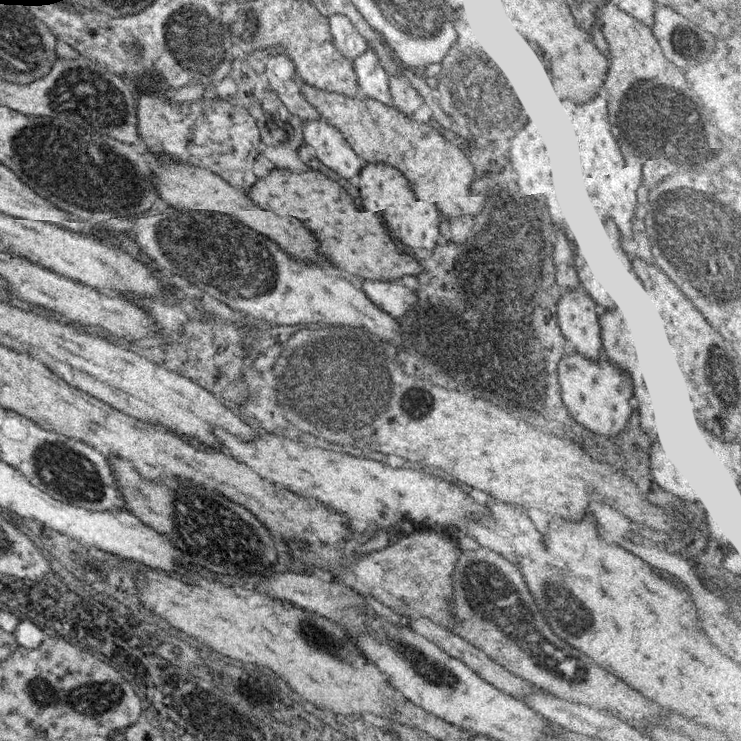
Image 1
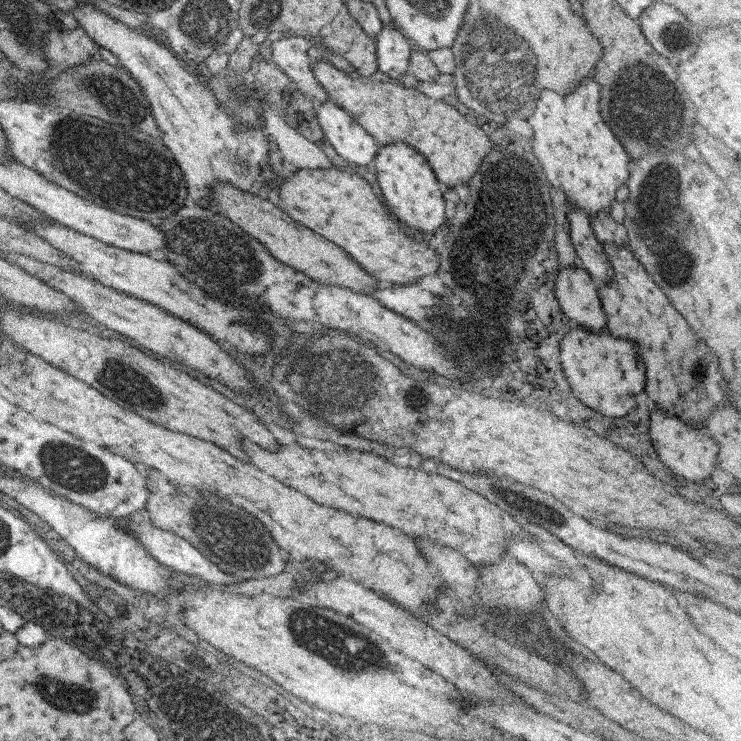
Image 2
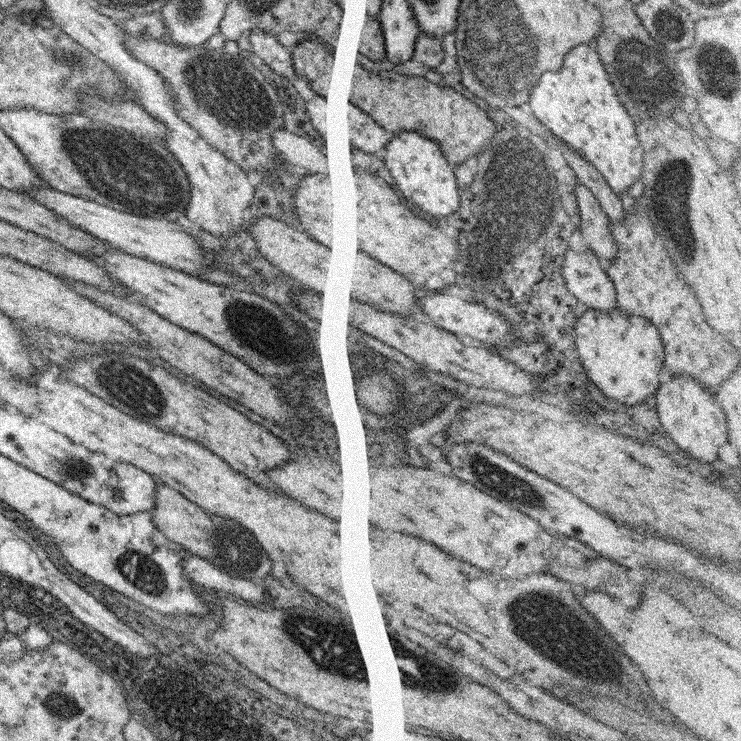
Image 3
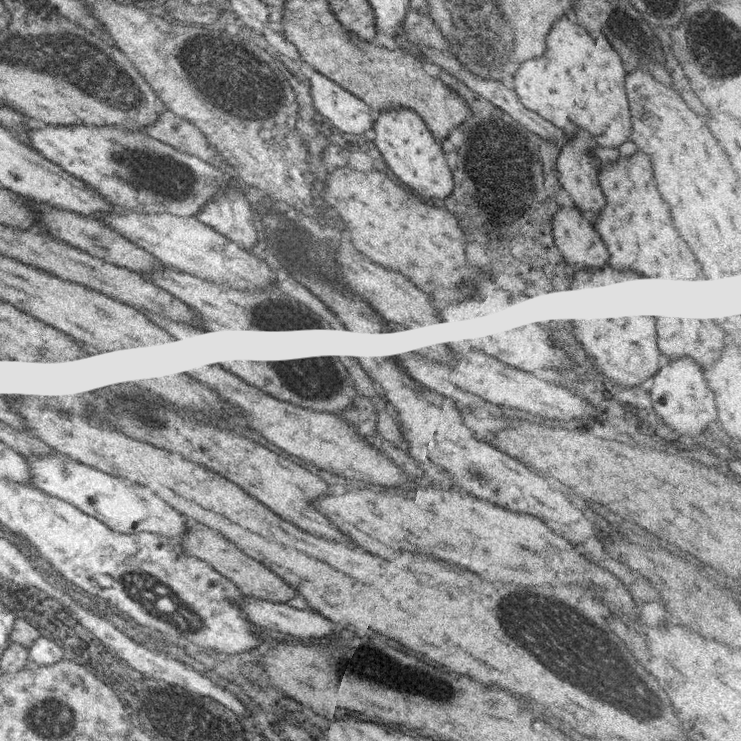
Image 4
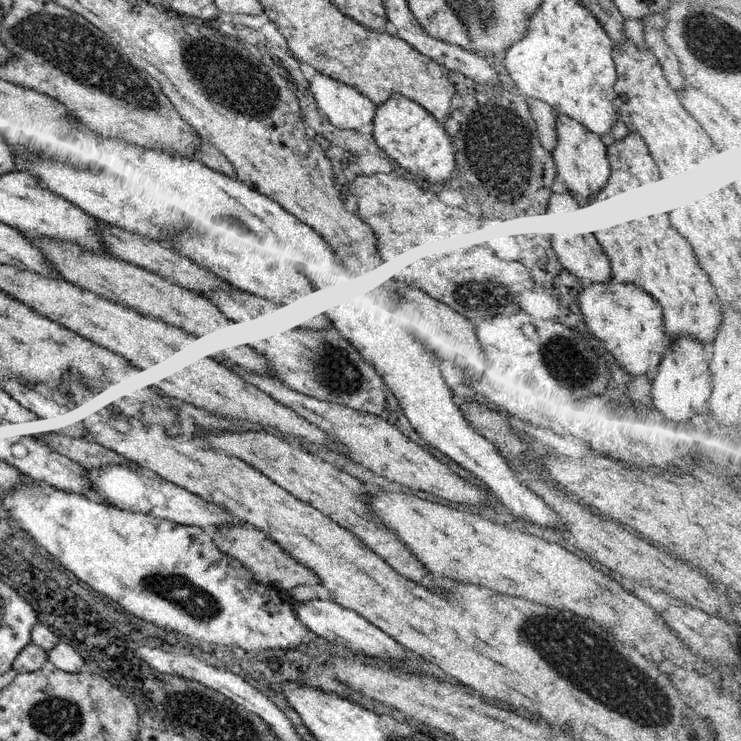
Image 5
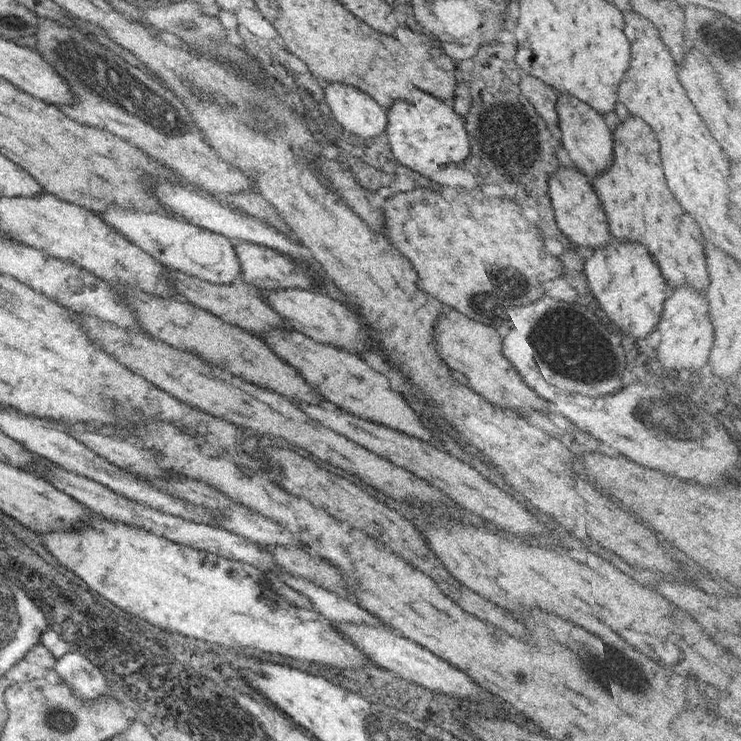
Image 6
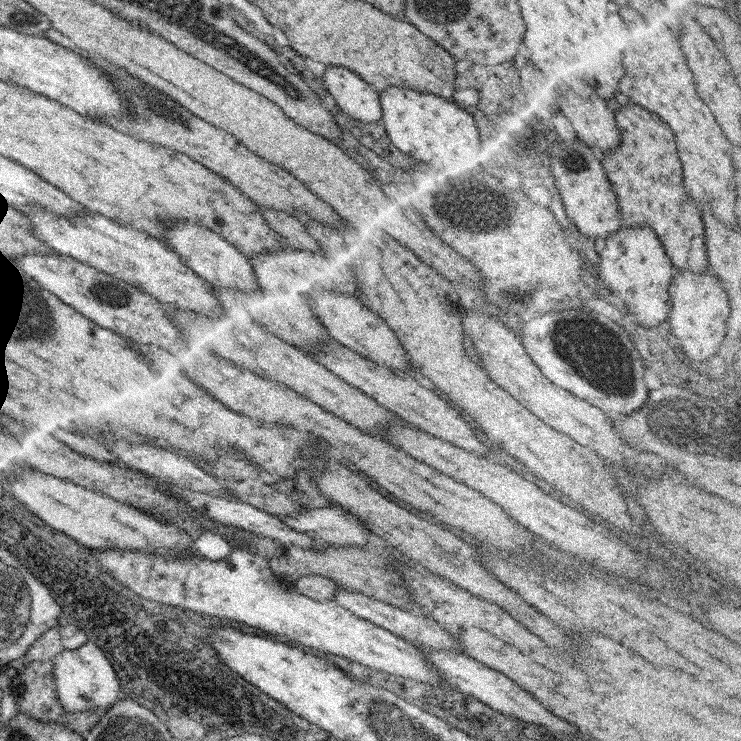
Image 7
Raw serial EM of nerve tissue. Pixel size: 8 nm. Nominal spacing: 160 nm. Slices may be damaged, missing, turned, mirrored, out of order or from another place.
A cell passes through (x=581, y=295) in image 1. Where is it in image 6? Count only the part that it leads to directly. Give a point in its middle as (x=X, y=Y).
(x=579, y=217)

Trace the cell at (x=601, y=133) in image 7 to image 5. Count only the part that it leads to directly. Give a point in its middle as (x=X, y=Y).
(x=580, y=159)

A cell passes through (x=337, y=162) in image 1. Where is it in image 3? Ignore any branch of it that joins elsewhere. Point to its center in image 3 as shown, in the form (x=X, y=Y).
(x=359, y=130)

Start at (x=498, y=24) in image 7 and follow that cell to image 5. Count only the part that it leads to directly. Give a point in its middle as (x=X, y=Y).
(x=438, y=20)

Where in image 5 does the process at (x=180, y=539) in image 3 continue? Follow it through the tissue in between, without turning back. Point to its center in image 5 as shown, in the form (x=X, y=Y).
(x=263, y=557)

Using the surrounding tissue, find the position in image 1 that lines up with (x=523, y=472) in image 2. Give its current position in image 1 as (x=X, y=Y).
(x=520, y=477)

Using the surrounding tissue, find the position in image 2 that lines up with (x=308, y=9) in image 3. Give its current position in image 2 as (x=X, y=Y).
(x=316, y=9)

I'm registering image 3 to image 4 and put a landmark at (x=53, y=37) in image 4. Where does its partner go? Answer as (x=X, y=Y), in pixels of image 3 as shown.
(x=40, y=35)

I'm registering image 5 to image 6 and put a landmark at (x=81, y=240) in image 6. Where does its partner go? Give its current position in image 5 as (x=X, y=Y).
(x=79, y=224)

